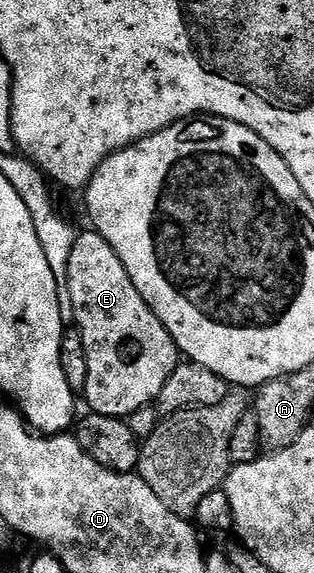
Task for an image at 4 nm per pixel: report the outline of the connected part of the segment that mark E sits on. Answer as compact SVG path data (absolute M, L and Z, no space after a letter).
M92 229L82 230L75 245L71 245L71 257L67 261L67 289L71 293L73 323L81 334L81 343L85 346L85 399L89 402L88 410L94 415L106 415L116 419L125 419L134 415L139 409L156 404L167 377L176 369L179 352L171 333L155 317L151 305L143 301L135 281L127 273L119 253Z

